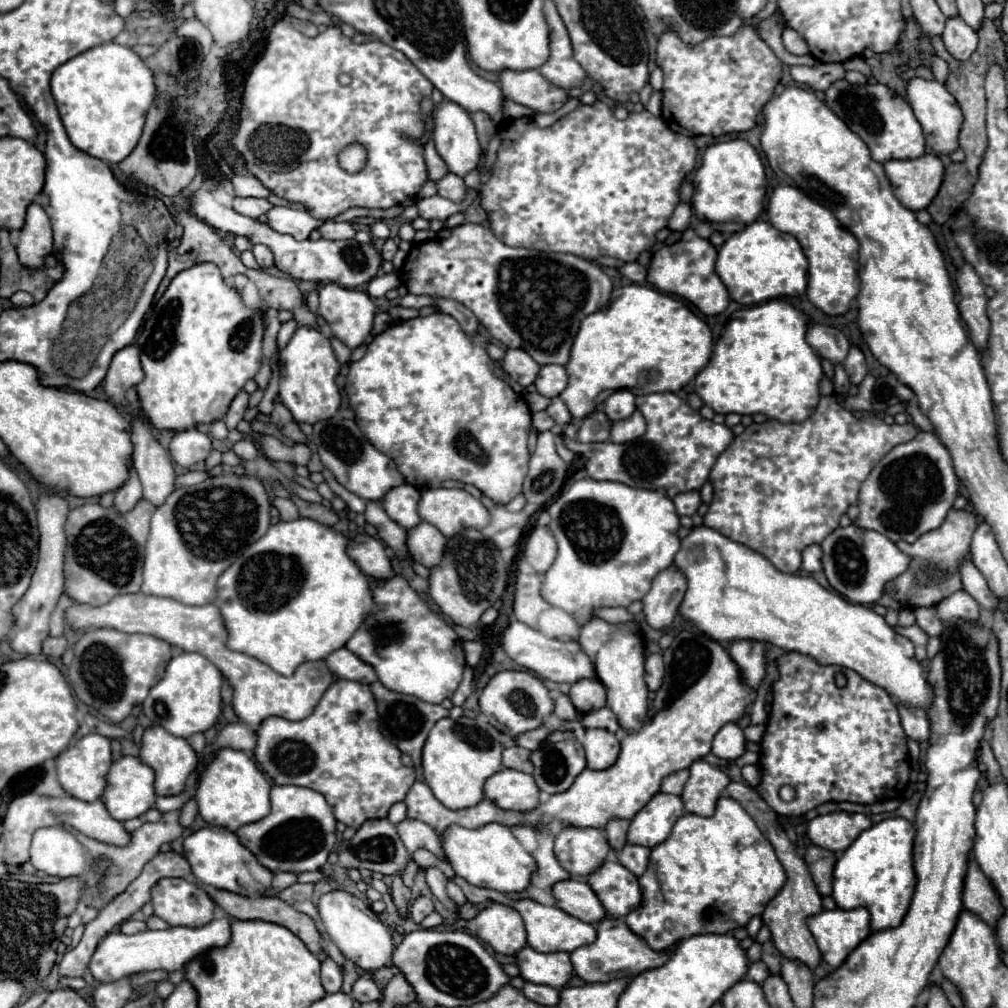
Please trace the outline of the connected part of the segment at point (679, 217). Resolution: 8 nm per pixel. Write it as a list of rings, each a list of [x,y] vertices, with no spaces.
[[[679,202],[673,216],[669,218],[669,230],[683,232],[689,228],[689,222],[691,222],[691,206],[685,202]]]

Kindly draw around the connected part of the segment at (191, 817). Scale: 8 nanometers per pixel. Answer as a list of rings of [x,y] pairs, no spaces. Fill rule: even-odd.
[[[189,798],[189,800],[185,802],[185,806],[179,810],[179,824],[181,824],[183,828],[191,828],[193,822],[195,822],[197,812],[199,812],[199,810],[197,810],[195,798]]]

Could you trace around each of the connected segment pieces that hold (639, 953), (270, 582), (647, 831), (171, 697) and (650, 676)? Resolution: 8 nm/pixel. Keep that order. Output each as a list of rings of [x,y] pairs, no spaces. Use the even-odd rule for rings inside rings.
[[[605,918],[597,924],[597,940],[571,952],[575,974],[585,982],[609,982],[615,978],[633,978],[645,970],[659,968],[669,960],[667,950],[653,950],[641,936],[637,936],[623,918]]]
[[[311,518],[273,524],[263,538],[253,542],[253,546],[221,574],[217,582],[217,604],[229,632],[227,646],[265,662],[285,676],[293,674],[305,660],[323,660],[333,650],[343,648],[359,630],[365,616],[373,612],[369,582],[359,566],[347,556],[347,544],[349,538],[341,532]]]
[[[665,792],[655,794],[647,802],[647,806],[639,810],[631,820],[627,842],[653,848],[671,834],[673,824],[683,814],[685,814],[685,808],[679,796],[665,794]]]
[[[183,652],[183,654],[175,656],[169,662],[169,666],[165,670],[165,676],[149,690],[149,696],[143,702],[143,714],[153,724],[163,726],[167,732],[171,732],[173,736],[179,736],[179,738],[189,738],[191,734],[205,732],[205,730],[209,730],[217,722],[217,718],[221,714],[221,684],[223,684],[221,672],[205,656]]]
[[[649,654],[645,660],[645,682],[649,686],[651,692],[657,692],[663,684],[665,678],[665,666],[663,666],[663,658],[659,654]]]

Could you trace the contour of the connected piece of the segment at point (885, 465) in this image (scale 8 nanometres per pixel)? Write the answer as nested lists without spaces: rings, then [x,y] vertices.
[[[919,432],[913,440],[895,446],[871,470],[859,490],[857,526],[877,530],[891,542],[905,540],[913,544],[921,534],[935,530],[945,520],[959,494],[951,456],[933,432]]]

